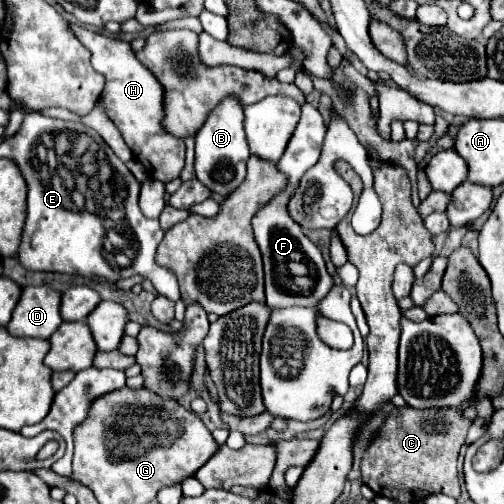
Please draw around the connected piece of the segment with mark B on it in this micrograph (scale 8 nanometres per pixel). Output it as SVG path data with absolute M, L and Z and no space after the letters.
M226 96L206 118L196 134L196 178L214 194L234 192L246 176L250 148L244 136L244 106L238 96Z

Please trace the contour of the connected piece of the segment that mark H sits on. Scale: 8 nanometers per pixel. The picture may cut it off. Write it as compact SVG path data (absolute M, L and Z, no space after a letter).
M72 26L72 30L78 36L78 40L82 40L82 44L92 52L92 58L90 58L92 68L106 78L104 92L100 94L104 112L112 120L112 124L120 130L124 142L134 152L134 158L144 164L146 174L150 178L156 178L160 182L170 182L178 178L184 168L186 146L182 138L170 136L170 132L166 132L162 126L162 118L164 118L162 84L136 58L136 52L132 50L130 42L114 36L106 36L106 34L96 34L82 26Z

